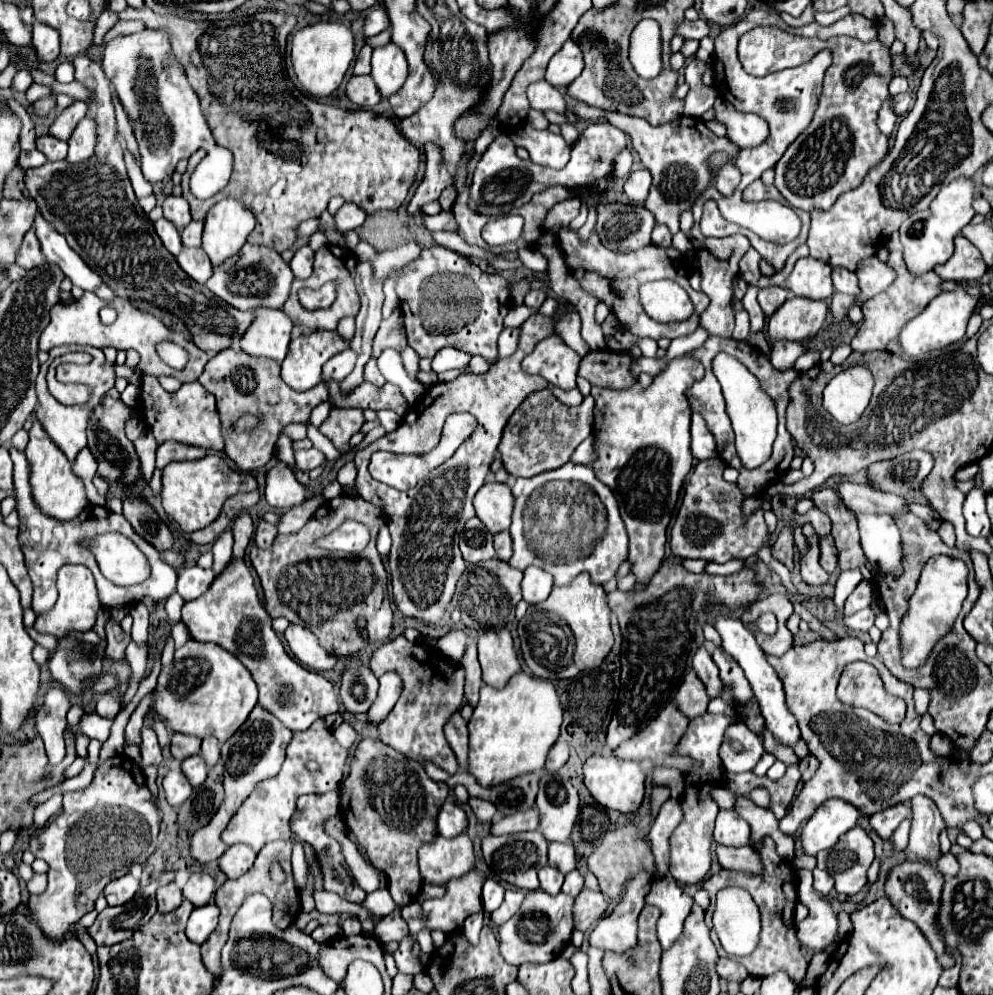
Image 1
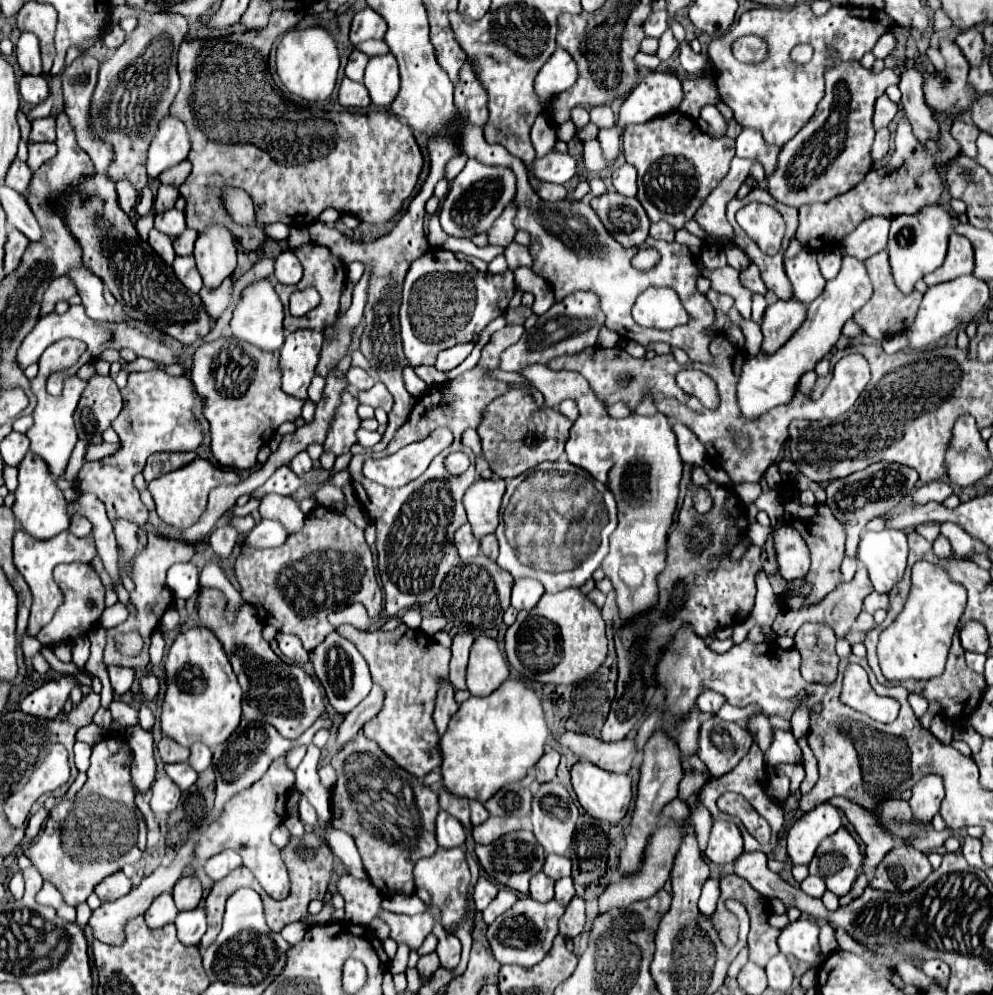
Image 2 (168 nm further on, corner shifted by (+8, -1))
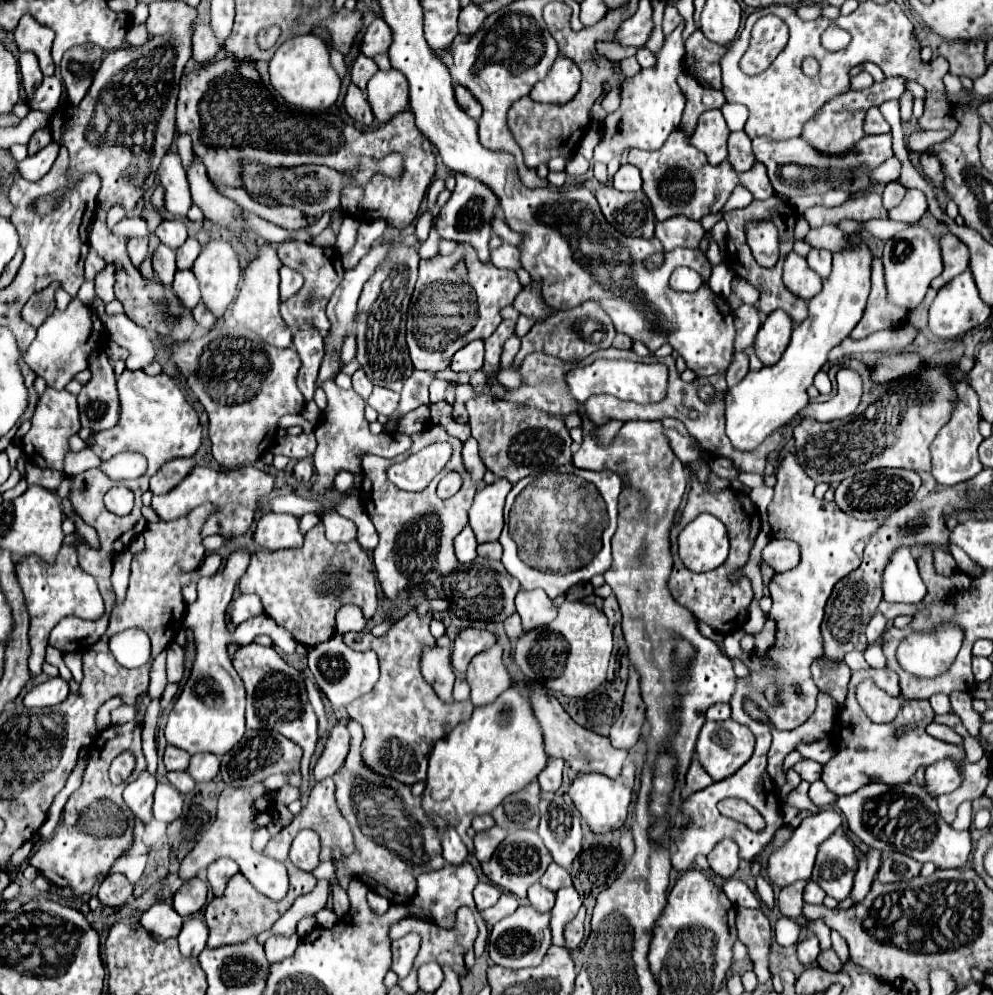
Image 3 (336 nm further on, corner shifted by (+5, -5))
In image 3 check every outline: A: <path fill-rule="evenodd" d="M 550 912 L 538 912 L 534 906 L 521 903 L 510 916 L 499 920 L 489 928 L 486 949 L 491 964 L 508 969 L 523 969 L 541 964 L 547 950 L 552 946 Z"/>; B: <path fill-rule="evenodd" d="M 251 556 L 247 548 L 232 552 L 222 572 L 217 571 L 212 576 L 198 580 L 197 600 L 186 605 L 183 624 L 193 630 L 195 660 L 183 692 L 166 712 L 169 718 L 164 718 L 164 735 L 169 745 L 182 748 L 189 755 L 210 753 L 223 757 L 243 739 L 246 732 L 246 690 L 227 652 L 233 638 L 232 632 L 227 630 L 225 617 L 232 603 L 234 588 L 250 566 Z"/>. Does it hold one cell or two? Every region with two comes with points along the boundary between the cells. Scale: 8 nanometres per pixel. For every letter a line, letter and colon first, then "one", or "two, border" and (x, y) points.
A: one
B: one

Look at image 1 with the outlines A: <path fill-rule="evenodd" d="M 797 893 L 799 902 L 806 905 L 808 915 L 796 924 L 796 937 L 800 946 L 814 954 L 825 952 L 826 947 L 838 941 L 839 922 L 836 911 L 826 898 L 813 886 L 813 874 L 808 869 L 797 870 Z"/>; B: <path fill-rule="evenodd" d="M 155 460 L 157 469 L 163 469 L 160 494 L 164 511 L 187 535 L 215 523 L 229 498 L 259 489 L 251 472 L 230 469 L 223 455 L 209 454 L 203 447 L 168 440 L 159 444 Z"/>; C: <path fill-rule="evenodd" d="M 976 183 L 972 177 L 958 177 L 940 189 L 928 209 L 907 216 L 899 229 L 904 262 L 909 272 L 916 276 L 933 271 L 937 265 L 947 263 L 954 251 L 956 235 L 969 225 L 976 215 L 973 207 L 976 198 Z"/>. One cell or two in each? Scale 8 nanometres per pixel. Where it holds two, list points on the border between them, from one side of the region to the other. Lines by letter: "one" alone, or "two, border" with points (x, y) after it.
A: one
B: two, border (207, 452), (204, 456), (192, 460), (171, 460), (162, 468)
C: one

